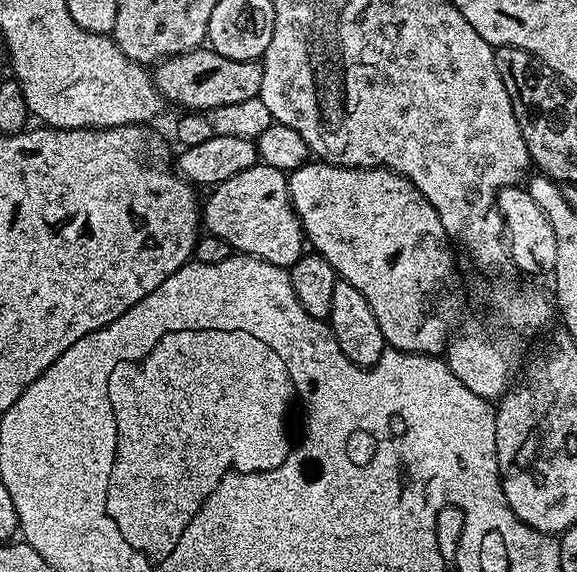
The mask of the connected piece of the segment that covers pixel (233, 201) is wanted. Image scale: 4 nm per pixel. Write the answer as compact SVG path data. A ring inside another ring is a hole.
M257 163L254 167L246 167L246 171L240 172L239 175L230 175L230 179L226 179L220 185L215 186L215 188L213 188L209 193L212 194L209 195L208 202L205 200L202 205L203 228L207 230L207 232L213 237L217 237L218 239L226 239L226 243L237 254L246 257L257 257L258 259L262 259L271 265L282 265L285 267L291 267L291 265L294 264L297 259L304 256L306 252L304 228L300 226L300 220L296 214L296 209L292 206L292 197L290 194L288 194L288 179L286 174L284 174L281 169L275 169L269 165Z

